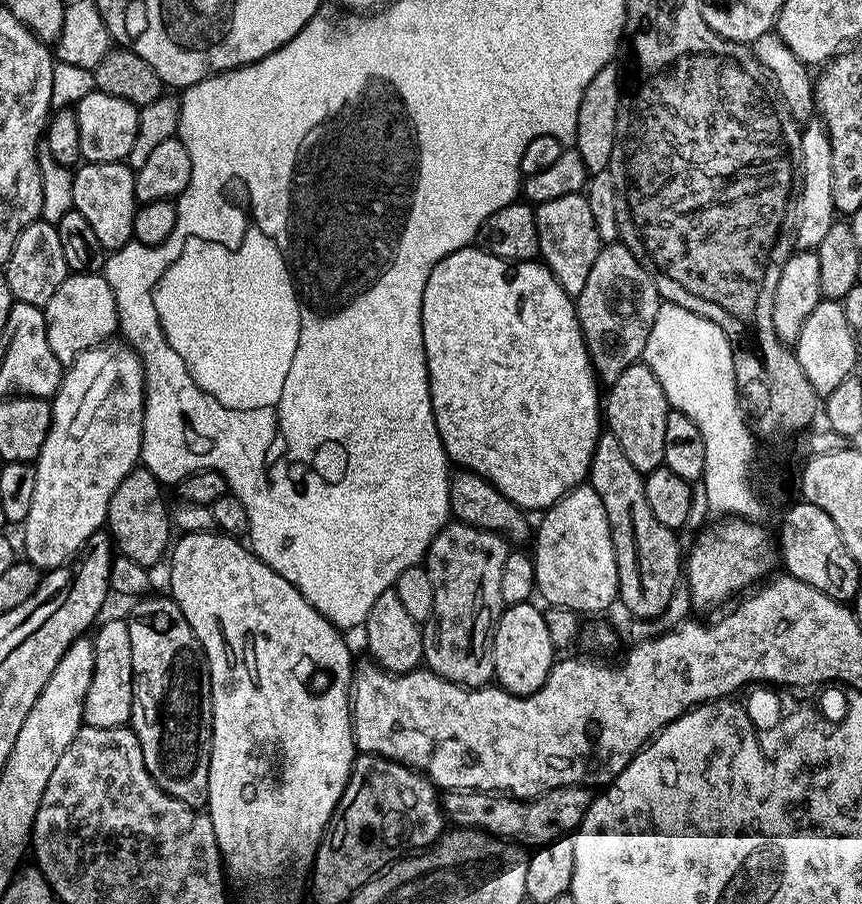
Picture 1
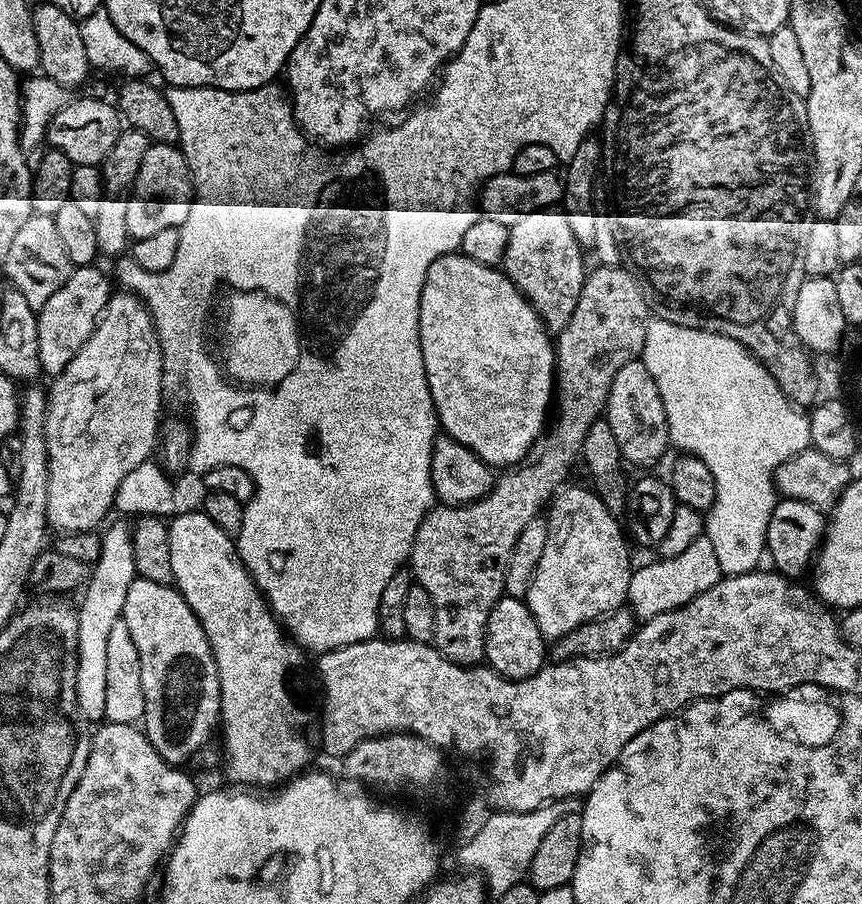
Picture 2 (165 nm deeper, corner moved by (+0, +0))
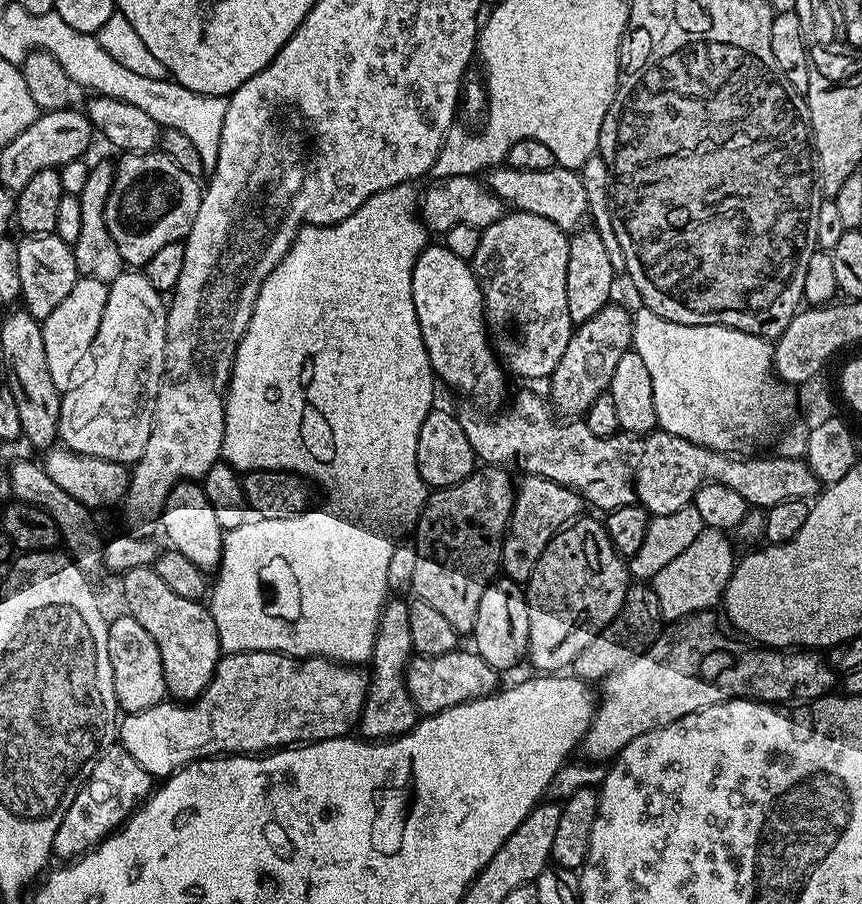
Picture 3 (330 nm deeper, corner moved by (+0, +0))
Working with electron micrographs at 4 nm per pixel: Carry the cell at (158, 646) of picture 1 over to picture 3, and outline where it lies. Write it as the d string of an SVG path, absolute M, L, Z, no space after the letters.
M155 567L135 568L123 573L122 580L124 580L124 600L128 603L127 615L134 617L145 628L146 634L154 638L158 646L158 654L162 654L162 674L166 674L168 696L176 702L198 699L206 690L222 655L218 630L214 626L211 611L199 600L181 598L179 594L174 594L174 590L170 590L170 586L166 586L166 582L158 578Z

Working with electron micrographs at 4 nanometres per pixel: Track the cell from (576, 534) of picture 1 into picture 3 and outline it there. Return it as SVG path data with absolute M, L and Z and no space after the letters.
M587 514L581 515L572 521L571 524L565 526L554 539L546 546L546 550L542 550L542 558L538 558L538 562L534 566L534 574L526 585L526 595L528 598L528 609L530 610L530 638L528 639L527 663L532 663L536 667L535 671L540 674L560 674L565 670L571 669L574 658L578 658L578 654L582 654L582 650L586 650L586 646L590 646L590 642L594 642L596 635L610 623L618 614L618 610L622 606L622 602L626 598L630 587L630 577L628 575L628 566L625 557L620 556L616 552L616 548L610 542L610 534L607 527L603 523L600 524L596 520L591 520Z

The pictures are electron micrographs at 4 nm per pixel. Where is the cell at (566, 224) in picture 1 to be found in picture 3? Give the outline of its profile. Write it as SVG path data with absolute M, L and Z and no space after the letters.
M512 210L480 233L478 250L474 250L474 258L470 261L472 273L480 283L484 315L494 337L495 351L511 375L513 372L528 380L543 381L551 377L554 366L558 366L558 358L566 354L566 346L574 331L570 310L566 306L567 261L568 236L558 226L554 226L554 222L538 218L538 214Z

